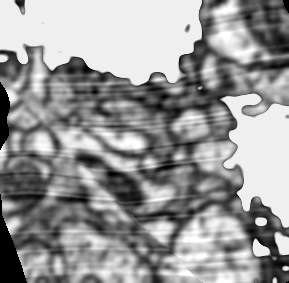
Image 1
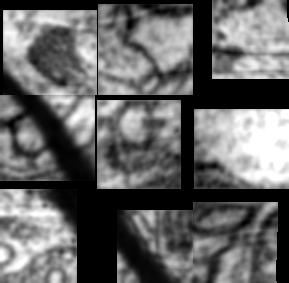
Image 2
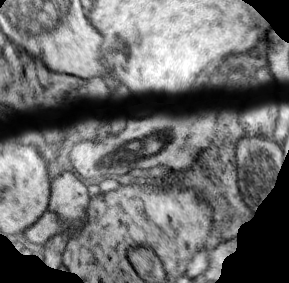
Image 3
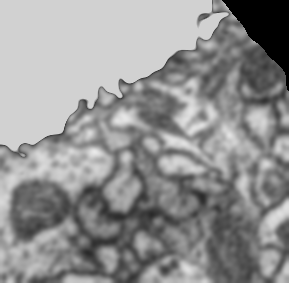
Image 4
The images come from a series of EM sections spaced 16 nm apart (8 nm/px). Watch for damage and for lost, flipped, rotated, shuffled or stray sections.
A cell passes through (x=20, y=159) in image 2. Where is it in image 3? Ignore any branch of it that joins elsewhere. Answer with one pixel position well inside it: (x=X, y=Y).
(x=48, y=224)

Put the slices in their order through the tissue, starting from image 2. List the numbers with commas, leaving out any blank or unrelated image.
2, 4, 1, 3

